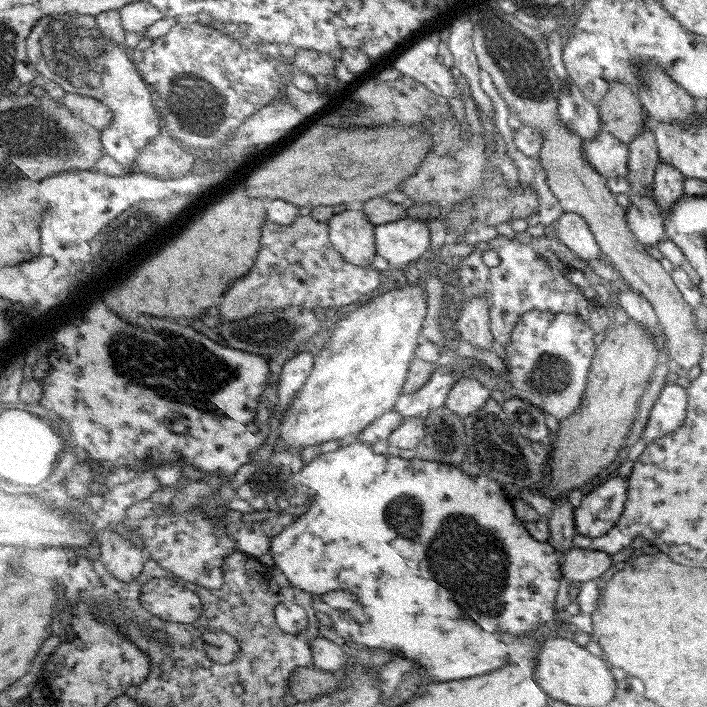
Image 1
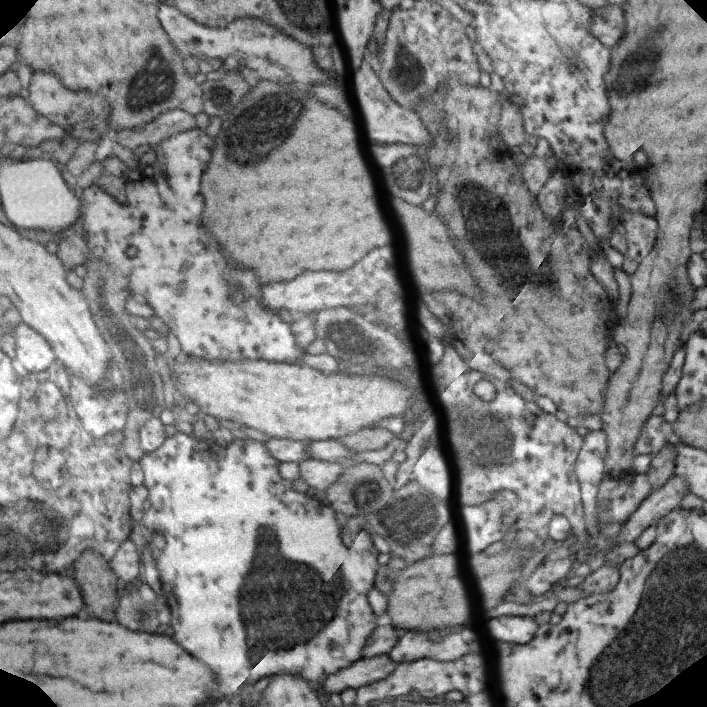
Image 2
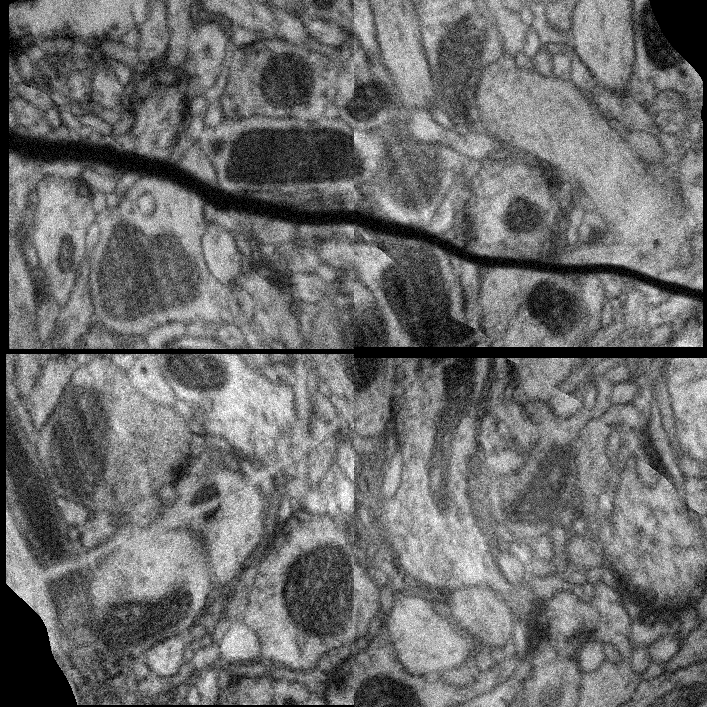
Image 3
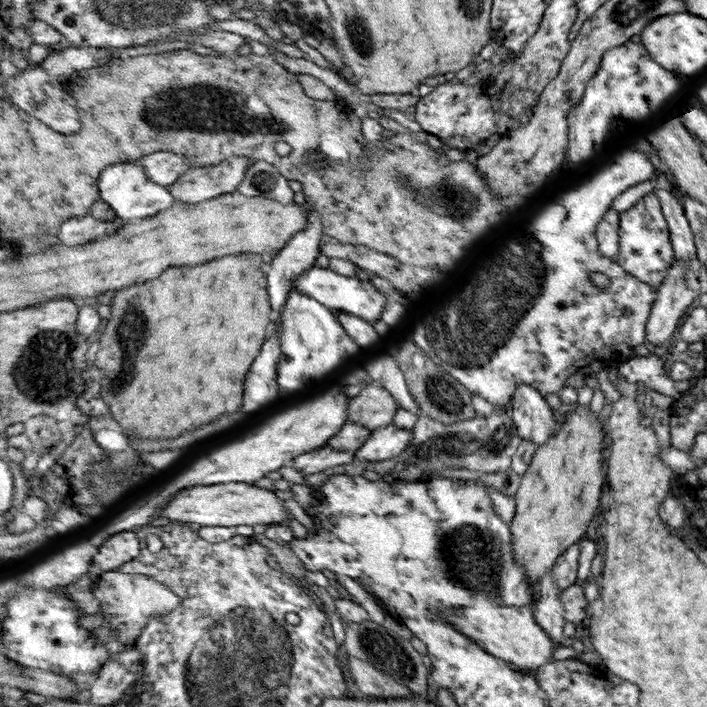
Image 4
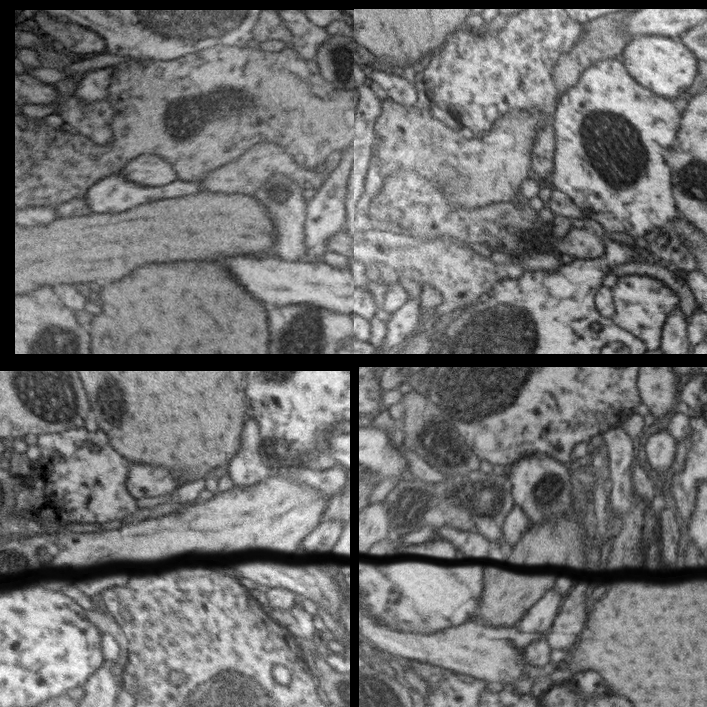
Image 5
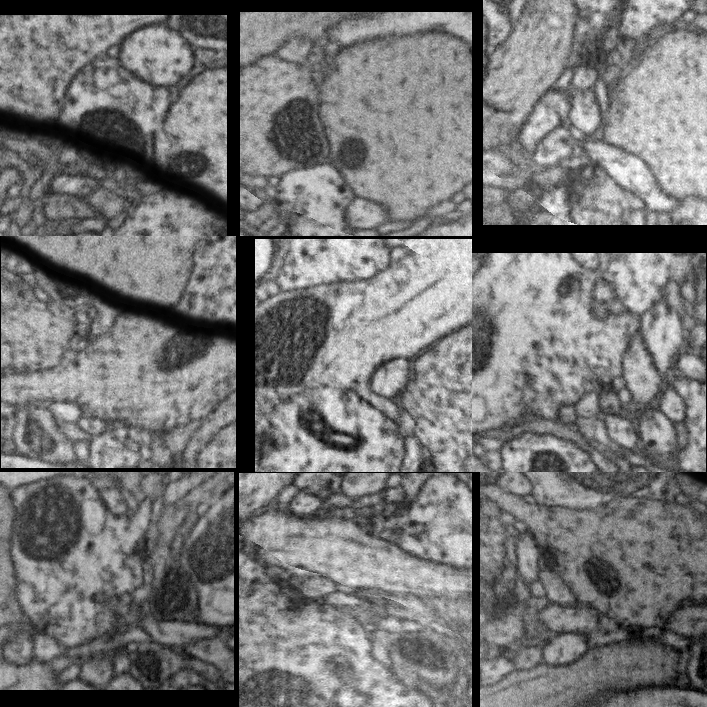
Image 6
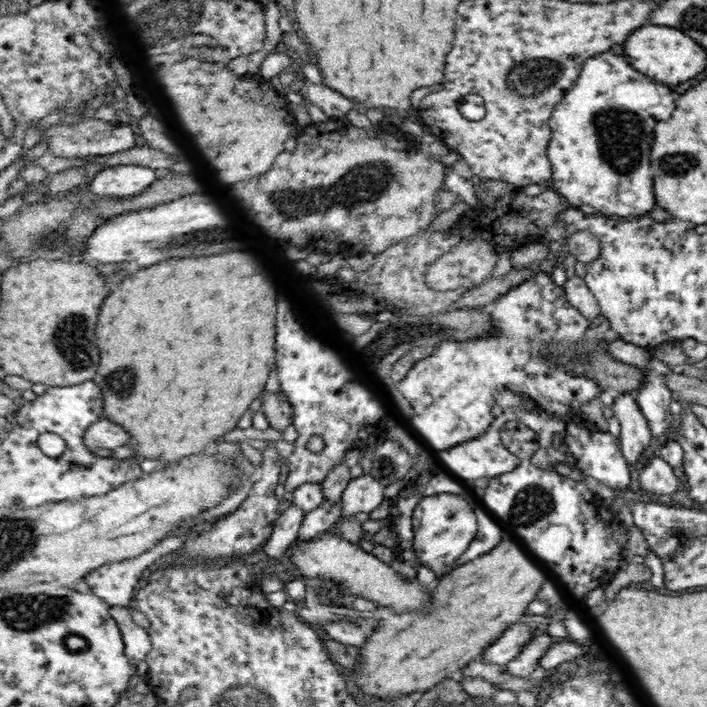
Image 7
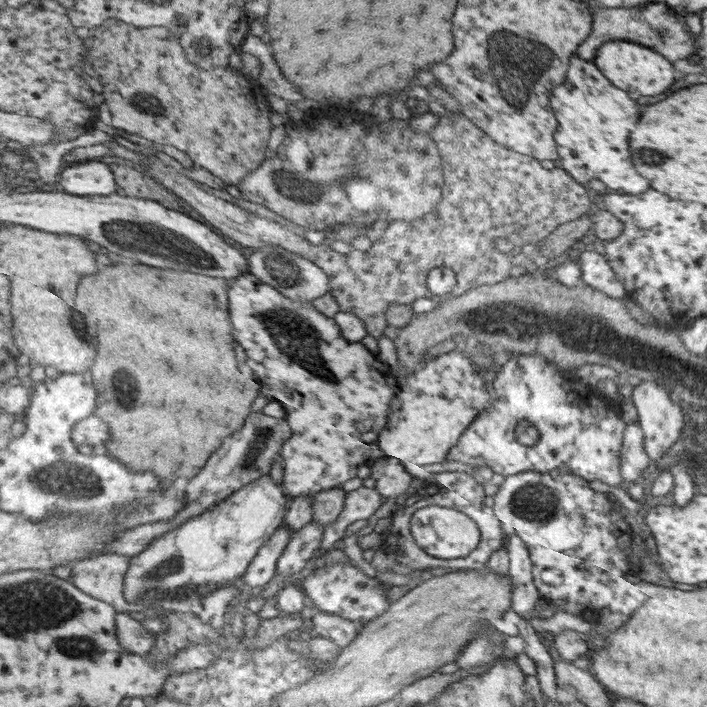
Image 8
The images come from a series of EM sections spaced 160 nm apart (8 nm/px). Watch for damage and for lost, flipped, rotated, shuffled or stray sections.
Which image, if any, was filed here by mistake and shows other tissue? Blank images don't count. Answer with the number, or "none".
3

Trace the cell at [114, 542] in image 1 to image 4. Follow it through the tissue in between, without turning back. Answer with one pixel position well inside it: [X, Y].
[124, 547]

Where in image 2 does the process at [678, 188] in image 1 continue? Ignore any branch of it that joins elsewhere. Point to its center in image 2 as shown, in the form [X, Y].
[663, 498]

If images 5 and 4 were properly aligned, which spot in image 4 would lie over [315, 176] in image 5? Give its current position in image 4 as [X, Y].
[296, 183]

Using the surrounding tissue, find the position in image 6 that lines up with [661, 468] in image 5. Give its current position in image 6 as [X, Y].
[654, 433]

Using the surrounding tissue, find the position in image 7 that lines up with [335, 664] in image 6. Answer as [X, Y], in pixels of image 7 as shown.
[298, 670]

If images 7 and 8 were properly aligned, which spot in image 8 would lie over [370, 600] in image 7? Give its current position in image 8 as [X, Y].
[373, 594]

